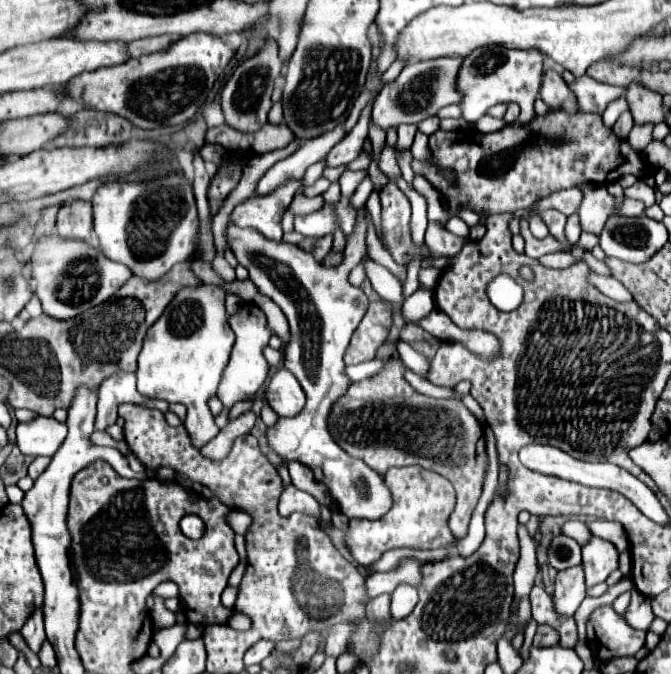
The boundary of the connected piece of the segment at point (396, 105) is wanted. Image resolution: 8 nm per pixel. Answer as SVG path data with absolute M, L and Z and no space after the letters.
M435 58L423 62L409 62L395 82L383 86L373 104L371 122L381 128L391 128L399 124L419 124L421 120L435 116L439 108L451 104L451 96L459 96L455 92L455 76L461 60L457 58Z

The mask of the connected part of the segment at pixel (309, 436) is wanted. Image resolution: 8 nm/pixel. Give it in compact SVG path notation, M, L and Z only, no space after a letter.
M359 208L357 228L347 239L343 264L337 268L325 268L317 264L309 252L295 244L269 240L255 228L239 228L233 222L227 224L225 238L237 262L249 270L249 278L259 288L259 292L269 296L287 316L291 342L285 348L285 368L297 378L307 394L307 406L299 416L291 420L279 420L273 428L267 430L269 446L285 460L297 460L309 466L315 478L329 488L329 494L337 502L339 512L353 518L373 520L381 518L391 508L391 494L383 478L367 468L365 462L349 458L345 450L335 444L327 428L327 418L333 404L341 394L345 394L345 388L349 388L351 382L345 374L343 354L349 346L351 334L359 326L369 306L363 290L347 282L351 268L361 262L365 252L365 232L367 226L363 220L363 208Z

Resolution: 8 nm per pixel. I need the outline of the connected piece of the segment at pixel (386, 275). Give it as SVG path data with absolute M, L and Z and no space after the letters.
M365 256L365 272L367 272L367 278L371 280L373 290L375 290L383 300L393 302L393 304L403 302L403 298L401 298L401 292L403 292L403 290L401 290L401 282L399 282L387 268L375 264L373 260L369 260L369 258Z

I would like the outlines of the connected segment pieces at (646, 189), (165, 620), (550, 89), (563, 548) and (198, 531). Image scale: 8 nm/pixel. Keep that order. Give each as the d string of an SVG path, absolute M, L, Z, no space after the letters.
M639 180L639 182L635 182L633 186L625 188L625 196L627 196L627 198L639 198L639 200L643 200L647 206L653 206L653 204L655 204L655 192L653 192L651 186L647 186L645 180Z
M155 596L155 606L151 610L151 618L153 618L153 624L155 628L169 628L176 623L176 613L165 608L163 600Z
M545 68L545 72L543 72L539 96L541 96L541 100L543 100L549 108L561 108L561 104L563 104L565 100L575 102L573 92L571 92L569 86L563 82L561 74L555 72L553 68Z
M559 534L549 544L547 560L549 560L549 566L553 566L555 570L565 570L565 568L577 566L581 560L581 546L573 538Z
M185 516L179 523L181 532L185 536L189 536L190 539L199 540L203 534L205 534L205 526L203 526L203 520L199 516Z

